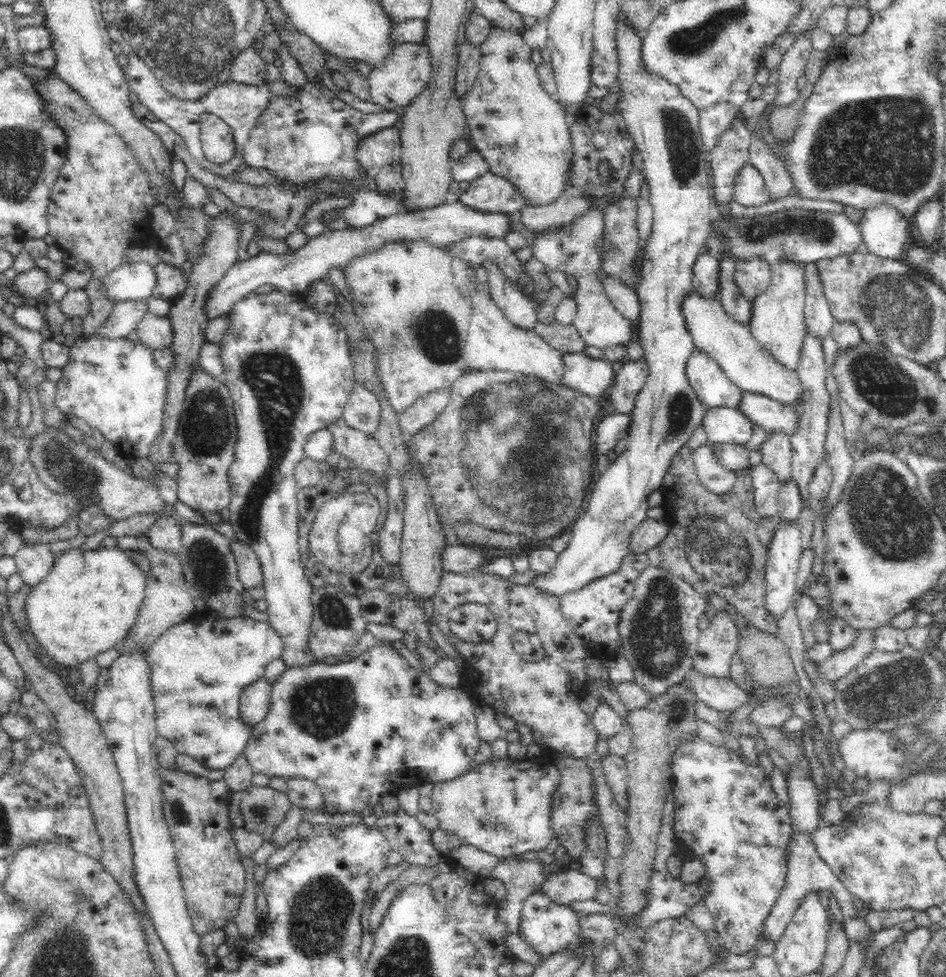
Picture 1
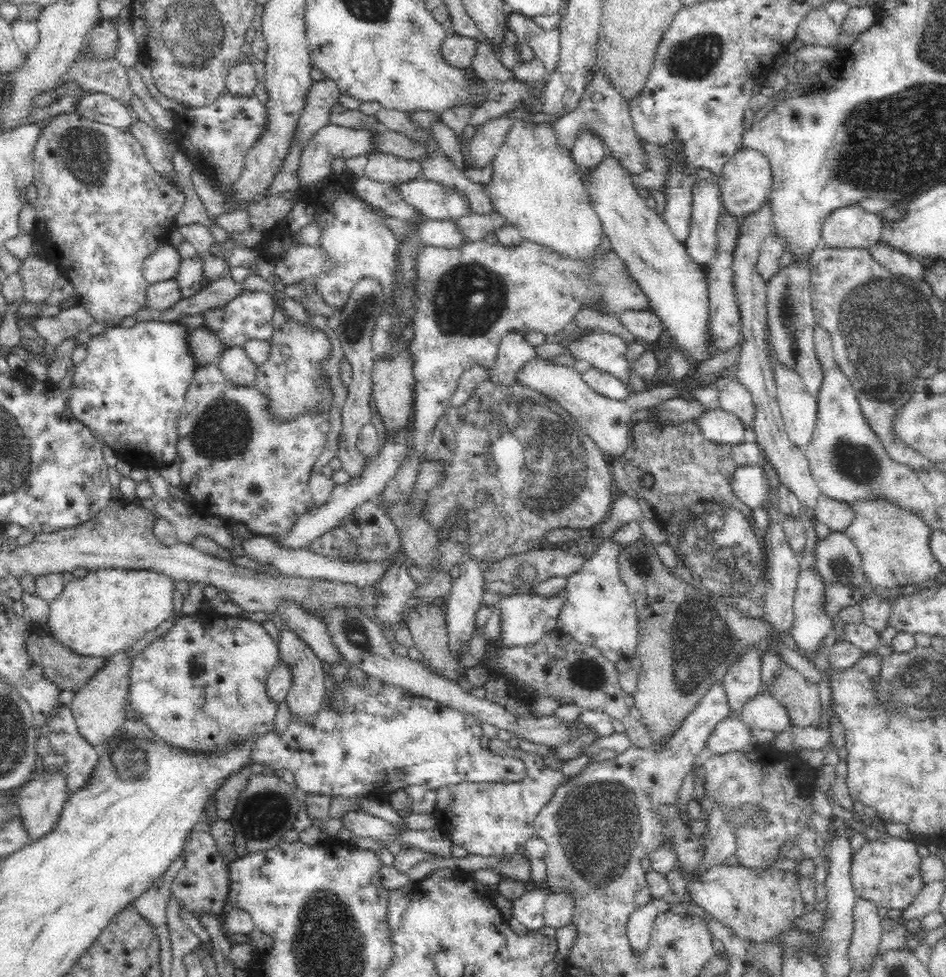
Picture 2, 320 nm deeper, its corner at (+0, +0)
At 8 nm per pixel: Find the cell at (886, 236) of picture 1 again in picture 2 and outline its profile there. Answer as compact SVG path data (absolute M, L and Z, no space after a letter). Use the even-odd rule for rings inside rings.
M880 241L870 251L878 264L897 276L908 276L912 279L920 279L924 276L925 268L922 262L919 262L920 257L911 255L904 249L898 249L889 242Z

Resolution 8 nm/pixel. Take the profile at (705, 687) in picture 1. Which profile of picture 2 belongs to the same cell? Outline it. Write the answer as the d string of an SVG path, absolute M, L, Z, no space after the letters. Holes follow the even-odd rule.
M770 693L749 698L738 710L739 717L752 728L778 733L791 724L786 709Z

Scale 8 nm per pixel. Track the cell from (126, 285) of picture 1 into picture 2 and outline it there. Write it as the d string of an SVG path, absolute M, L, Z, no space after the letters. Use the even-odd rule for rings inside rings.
M168 241L160 245L149 257L142 262L142 275L148 285L174 279L178 274L180 257L176 247Z

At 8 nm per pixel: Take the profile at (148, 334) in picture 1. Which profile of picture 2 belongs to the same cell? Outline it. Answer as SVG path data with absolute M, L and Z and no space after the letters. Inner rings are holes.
M188 327L186 343L188 343L188 354L193 357L196 365L216 363L225 349L206 328Z

